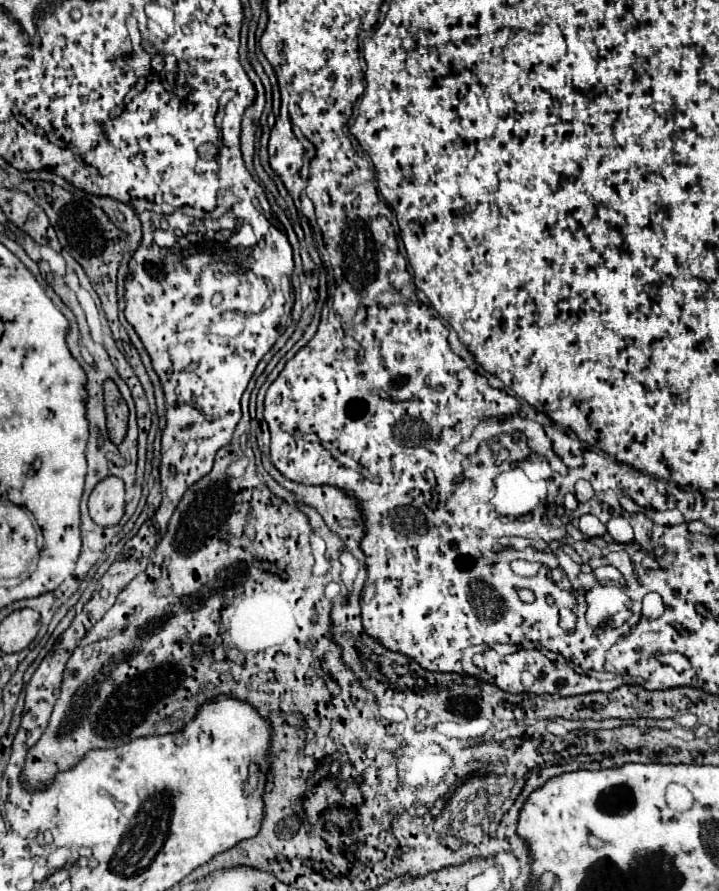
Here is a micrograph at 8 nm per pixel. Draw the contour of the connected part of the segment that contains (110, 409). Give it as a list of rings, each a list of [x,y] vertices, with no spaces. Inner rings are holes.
[[[105,380],[103,392],[105,392],[105,412],[107,412],[109,438],[113,444],[119,444],[127,432],[129,410],[127,410],[127,404],[125,404],[125,400],[113,380]]]

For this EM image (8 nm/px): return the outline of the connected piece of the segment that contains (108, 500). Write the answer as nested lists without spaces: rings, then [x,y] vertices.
[[[107,476],[101,480],[89,496],[89,514],[99,526],[113,526],[125,512],[125,488],[123,480]]]

